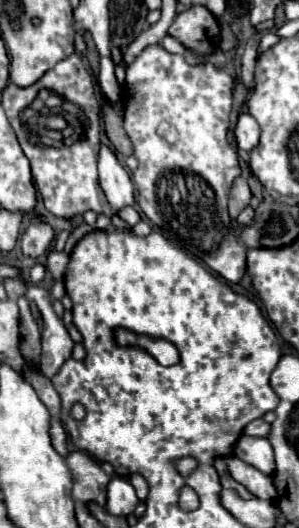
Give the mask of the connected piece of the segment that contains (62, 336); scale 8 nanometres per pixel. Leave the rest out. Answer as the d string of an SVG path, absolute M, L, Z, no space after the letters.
M29 285L25 291L25 297L39 307L41 317L43 317L43 333L41 333L43 335L43 353L41 353L39 369L45 377L53 377L61 369L61 365L71 357L75 343L69 337L63 321L55 315L47 289Z

